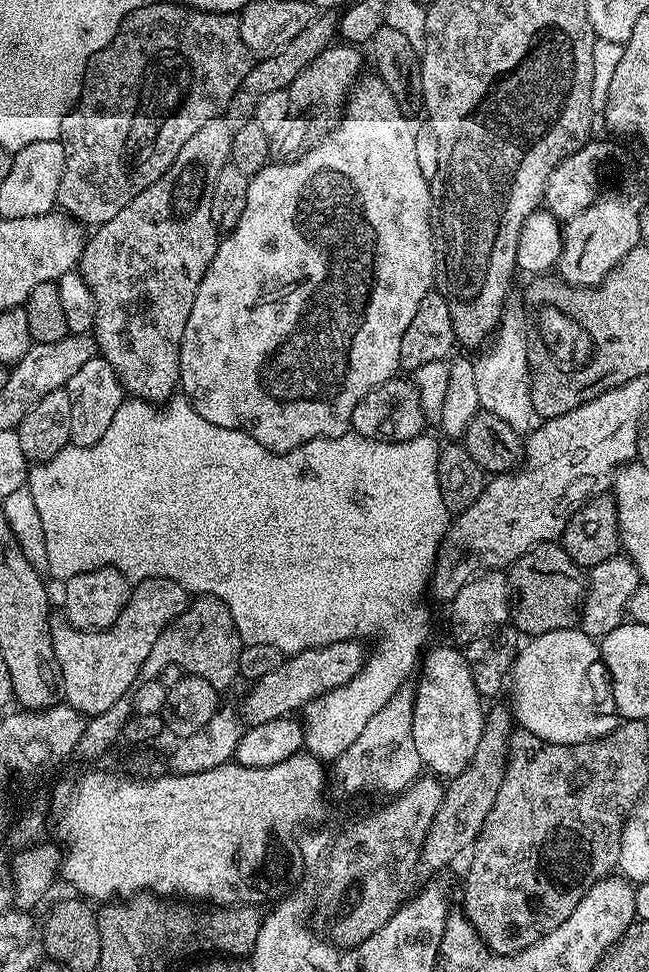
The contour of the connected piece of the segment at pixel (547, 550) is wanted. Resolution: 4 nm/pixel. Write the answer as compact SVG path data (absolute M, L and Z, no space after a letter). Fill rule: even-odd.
M559 543L539 544L522 558L512 563L506 572L510 593L510 624L525 637L550 634L550 630L577 627L580 610L578 602L584 599L585 573L566 554Z

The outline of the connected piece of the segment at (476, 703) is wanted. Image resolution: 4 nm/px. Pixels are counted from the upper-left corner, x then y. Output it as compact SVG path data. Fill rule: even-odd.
M436 648L428 657L425 655L422 660L424 669L420 668L418 672L420 681L414 684L414 746L421 765L440 778L451 778L466 770L481 741L486 713L485 705L480 705L482 698L474 686L470 666L463 651L456 648Z

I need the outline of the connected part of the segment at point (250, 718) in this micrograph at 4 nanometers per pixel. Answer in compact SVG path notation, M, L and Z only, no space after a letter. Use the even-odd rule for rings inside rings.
M340 640L338 643L307 648L289 655L282 666L249 687L251 690L244 698L242 710L240 709L243 723L251 727L287 717L295 713L294 710L299 711L309 701L340 688L363 669L368 652L362 645L357 640Z

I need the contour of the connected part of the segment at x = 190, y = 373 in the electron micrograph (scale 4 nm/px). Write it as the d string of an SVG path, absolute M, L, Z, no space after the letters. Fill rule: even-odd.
M375 74L361 75L353 87L332 131L317 140L316 145L301 156L287 162L270 162L258 174L250 177L246 190L246 210L238 226L232 228L217 243L214 258L208 263L202 286L194 294L194 306L190 306L190 318L186 318L186 330L180 343L179 391L192 403L192 408L214 422L230 430L245 432L254 442L266 446L271 452L289 452L311 440L338 438L347 434L352 426L354 406L370 390L393 379L400 368L400 347L406 326L418 311L418 302L433 291L436 278L434 242L430 226L430 202L432 186L418 167L414 151L416 132L409 117L394 102L394 94L386 90Z

